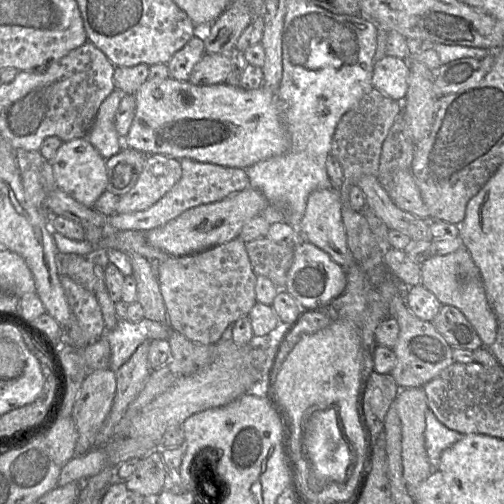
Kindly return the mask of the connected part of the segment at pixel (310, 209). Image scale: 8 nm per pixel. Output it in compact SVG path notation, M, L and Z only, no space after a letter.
M332 187L315 190L309 195L304 216L297 230L304 240L325 251L332 260L344 269L348 269L355 263L355 259L348 248L341 209L342 200L339 189Z

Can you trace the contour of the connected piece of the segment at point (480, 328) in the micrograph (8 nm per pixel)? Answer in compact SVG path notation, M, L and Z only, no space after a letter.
M463 246L447 255L429 257L421 264L421 284L431 291L442 305L458 308L479 335L483 347L490 347L498 339L498 321L492 311L481 273L469 251Z

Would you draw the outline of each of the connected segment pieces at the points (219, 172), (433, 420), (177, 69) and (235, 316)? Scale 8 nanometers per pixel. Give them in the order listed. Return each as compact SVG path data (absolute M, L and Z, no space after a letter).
M189 158L181 159L180 163L182 167L180 180L160 200L143 211L122 214L115 213L108 217L110 225L119 231L146 232L165 225L191 208L220 201L234 192L239 192L250 187L249 177L243 168L225 167Z
M428 408L426 412L425 448L433 470L438 470L442 452L463 438L463 434L443 425Z
M193 36L166 64L170 77L178 81L188 81L193 68L205 53L202 36Z
M238 237L196 254L166 257L155 263L155 276L172 329L202 345L220 341L225 329L248 315L257 302L257 275L246 243Z

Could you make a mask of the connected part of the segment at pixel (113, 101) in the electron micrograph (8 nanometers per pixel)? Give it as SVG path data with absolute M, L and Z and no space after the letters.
M118 89L112 91L99 107L85 136L104 159L114 156L124 147L123 138L119 137L115 128L115 116L124 95Z

